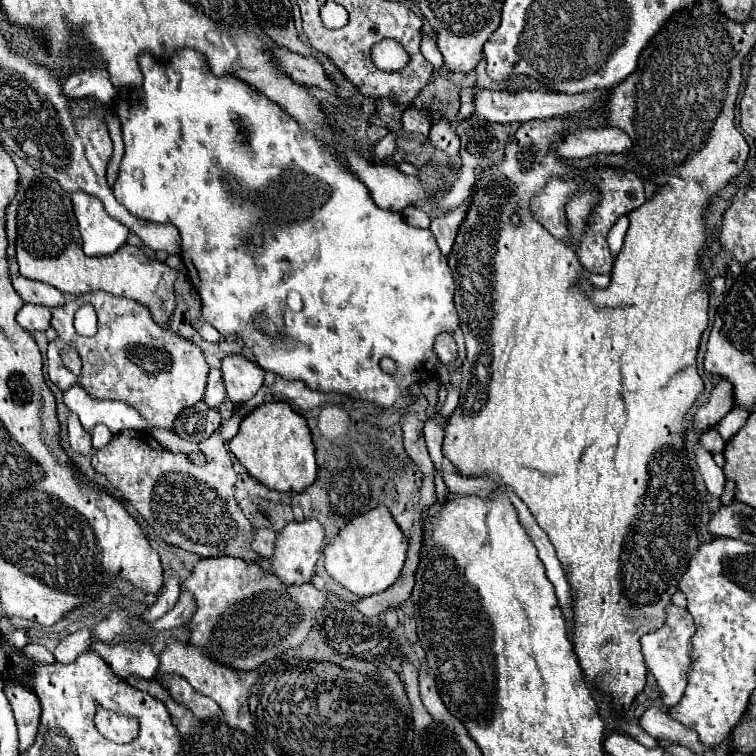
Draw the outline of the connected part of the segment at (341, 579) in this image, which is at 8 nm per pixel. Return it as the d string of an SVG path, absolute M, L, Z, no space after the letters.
M375 507L351 519L339 535L325 547L325 569L345 589L359 597L387 591L399 577L407 557L407 539L393 521L387 507Z

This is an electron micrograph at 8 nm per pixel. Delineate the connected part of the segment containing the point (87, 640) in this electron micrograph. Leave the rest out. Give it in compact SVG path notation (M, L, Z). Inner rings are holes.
M79 629L61 641L53 655L59 663L73 663L81 653L89 649L89 645L91 645L91 631Z

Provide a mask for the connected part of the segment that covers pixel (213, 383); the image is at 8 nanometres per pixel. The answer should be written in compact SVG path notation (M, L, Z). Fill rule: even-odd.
M211 369L209 373L209 383L207 383L207 391L205 391L205 403L213 409L217 409L223 401L225 401L227 393L225 393L225 383L223 383L223 377L221 377L221 371L219 369Z

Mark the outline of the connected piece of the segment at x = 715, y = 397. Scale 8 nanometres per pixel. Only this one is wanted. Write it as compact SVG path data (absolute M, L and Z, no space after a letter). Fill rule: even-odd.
M721 379L721 381L715 385L709 401L707 401L703 407L699 407L693 423L695 423L695 427L697 427L699 431L707 431L707 429L715 427L731 409L733 409L731 383L729 383L727 379Z

